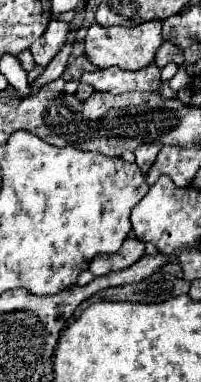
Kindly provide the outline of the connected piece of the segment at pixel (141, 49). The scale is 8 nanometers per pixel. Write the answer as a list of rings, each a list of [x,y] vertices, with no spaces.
[[[144,22],[134,28],[102,28],[100,24],[92,24],[88,28],[88,34],[84,38],[84,48],[86,48],[86,58],[96,66],[96,68],[110,68],[118,66],[122,70],[140,70],[144,66],[154,64],[154,52],[162,44],[162,22]]]

